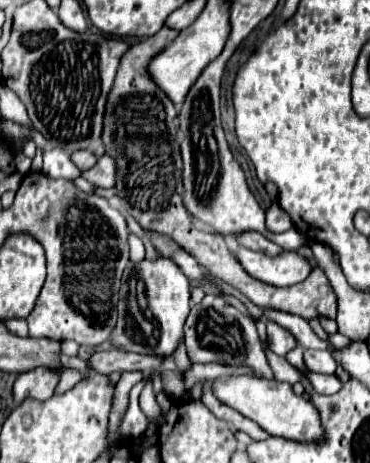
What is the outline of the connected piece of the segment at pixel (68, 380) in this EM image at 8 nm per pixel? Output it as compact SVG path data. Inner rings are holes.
M65 369L65 373L61 375L61 379L59 379L59 383L57 383L57 389L55 389L55 393L59 395L59 393L65 393L65 391L69 391L75 383L79 383L81 381L81 373L77 371L77 369Z

